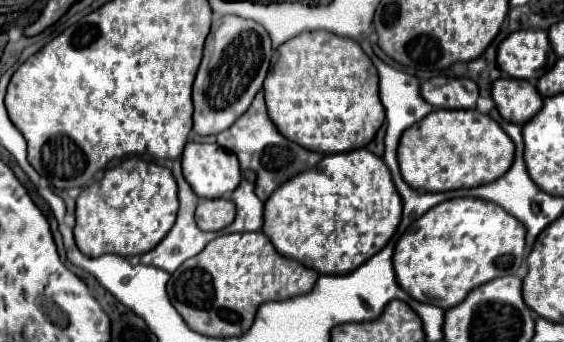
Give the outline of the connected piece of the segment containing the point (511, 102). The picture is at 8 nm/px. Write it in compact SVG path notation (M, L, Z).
M497 79L491 87L491 97L501 117L517 125L525 125L543 107L543 97L537 87L523 79Z

